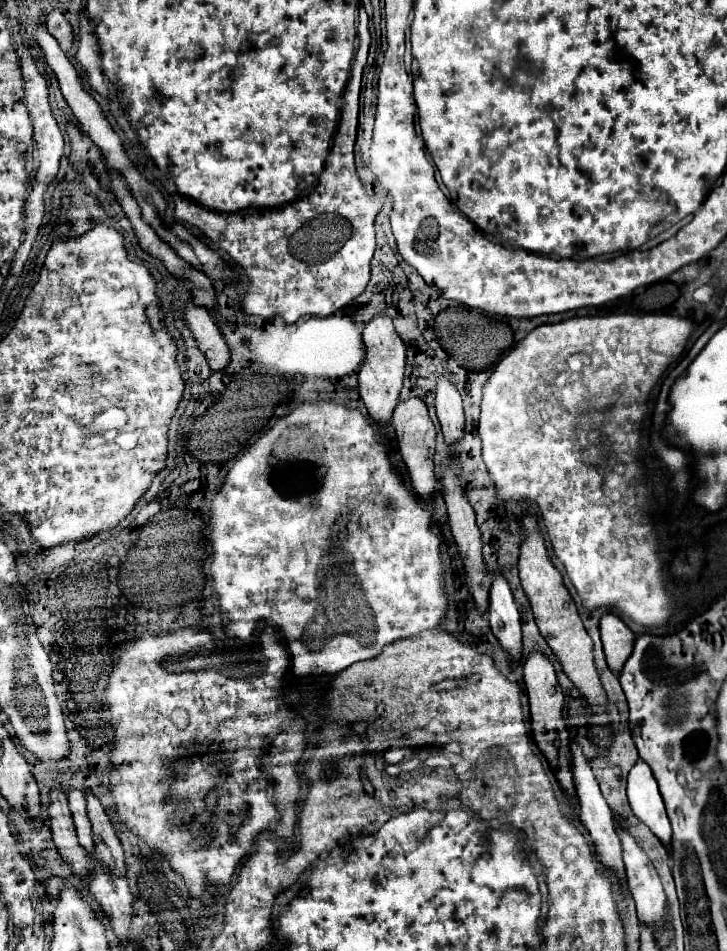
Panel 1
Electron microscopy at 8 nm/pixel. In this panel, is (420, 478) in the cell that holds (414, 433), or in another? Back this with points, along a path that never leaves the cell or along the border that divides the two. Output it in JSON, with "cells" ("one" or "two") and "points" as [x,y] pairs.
{"cells":"one","points":[[420,455]]}

